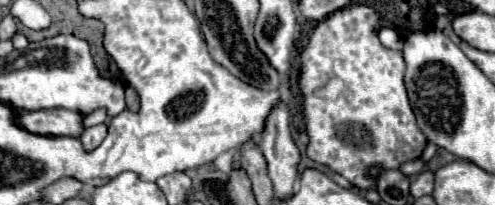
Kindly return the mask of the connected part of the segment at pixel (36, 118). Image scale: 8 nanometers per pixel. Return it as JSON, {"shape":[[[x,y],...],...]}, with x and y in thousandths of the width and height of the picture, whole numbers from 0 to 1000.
{"shape":[[[32,532],[32,590],[44,629],[73,659],[145,659],[166,649],[166,561],[133,532]]]}

